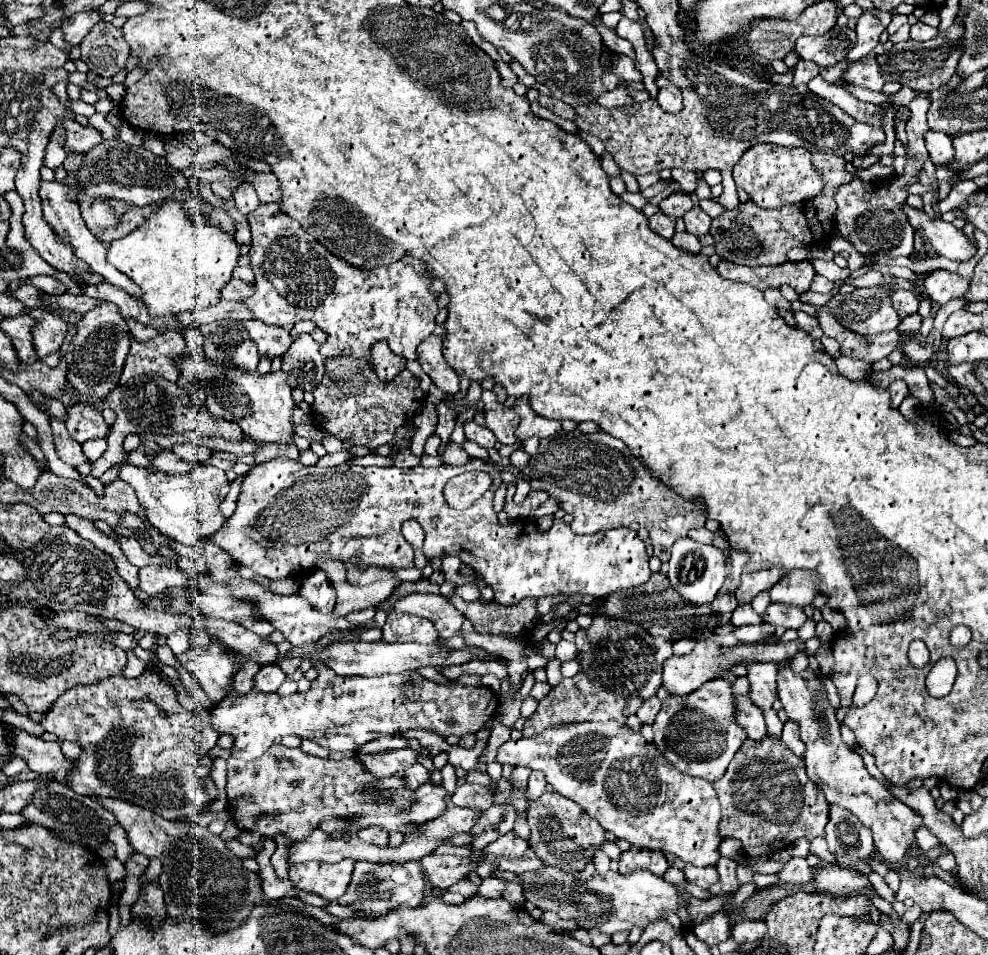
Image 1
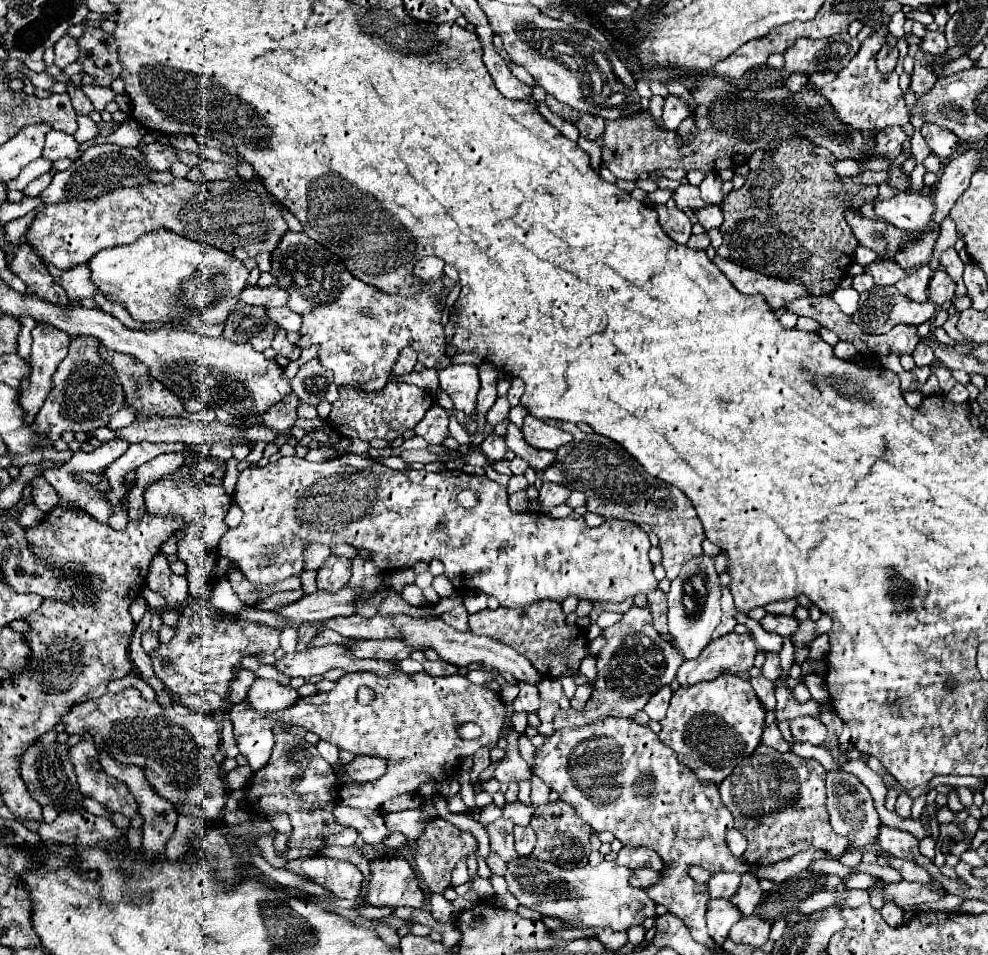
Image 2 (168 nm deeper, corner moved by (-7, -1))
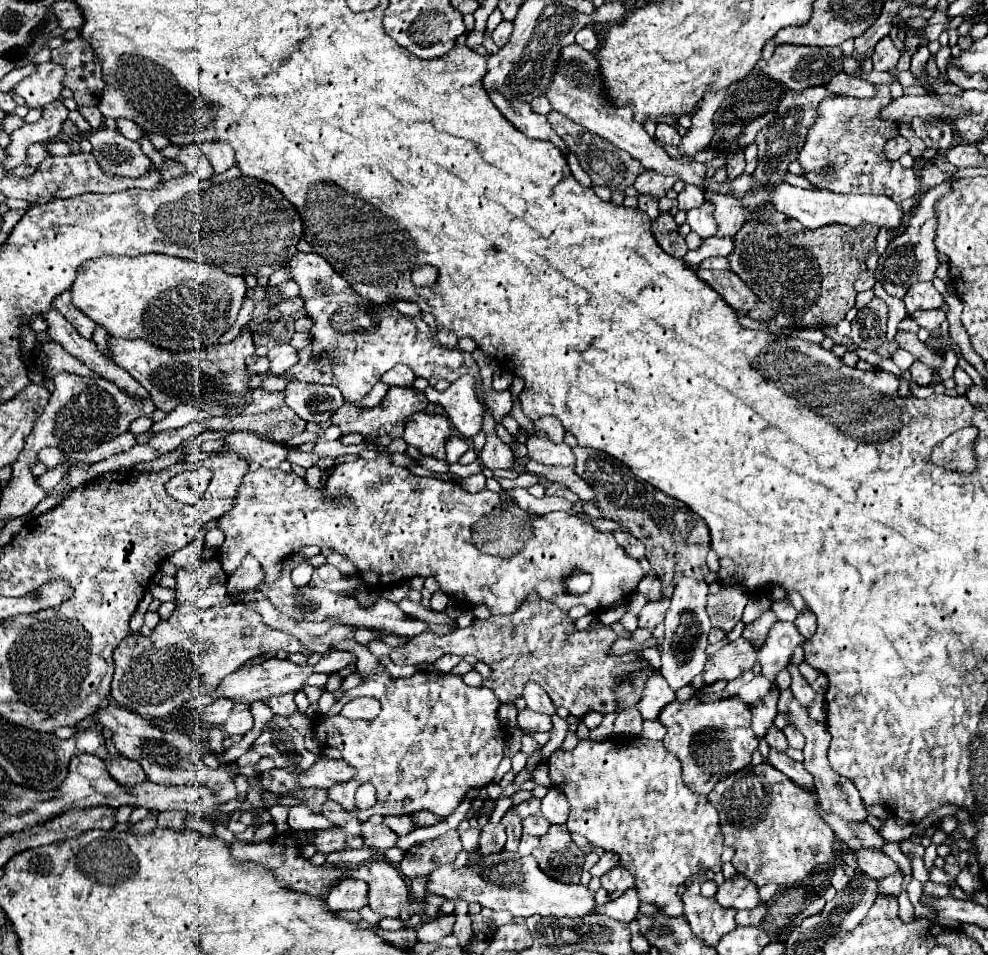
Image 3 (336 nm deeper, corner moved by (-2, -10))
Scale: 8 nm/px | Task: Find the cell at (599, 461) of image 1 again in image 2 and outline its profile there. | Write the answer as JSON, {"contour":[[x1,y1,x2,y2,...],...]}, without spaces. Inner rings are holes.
{"contour":[[564,423,566,431,574,435,570,445,562,445,556,451,556,461,550,469,542,471,544,481,552,481,558,485,568,485,568,489,584,491,586,509,610,519,622,519,632,523,646,523,660,539,662,549,662,565,666,569,666,577,672,581,678,577,680,567,696,555,702,555,700,543,706,539,704,527,696,515,692,501,676,487,648,475,642,465,618,443,598,433,582,433,576,425]]}

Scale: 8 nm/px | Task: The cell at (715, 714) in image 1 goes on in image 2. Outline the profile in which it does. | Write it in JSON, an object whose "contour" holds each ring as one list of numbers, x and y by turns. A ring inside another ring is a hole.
{"contour":[[726,675,708,683,680,687,670,699,666,717,660,721,662,731,658,737,676,751,678,761,692,769,698,779,722,783,760,745,764,715,766,711,750,681]]}

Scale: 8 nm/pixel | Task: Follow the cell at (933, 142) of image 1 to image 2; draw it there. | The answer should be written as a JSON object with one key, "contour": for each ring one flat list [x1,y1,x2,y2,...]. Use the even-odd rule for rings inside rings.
{"contour":[[924,123,924,125,922,125,922,135,924,135,928,147,932,149,932,153,938,155,938,157,944,159,944,161,950,159,950,157,958,151,960,141,958,141,958,137,956,137,954,133,950,133,948,129,942,129,942,127,934,125,934,123]]}

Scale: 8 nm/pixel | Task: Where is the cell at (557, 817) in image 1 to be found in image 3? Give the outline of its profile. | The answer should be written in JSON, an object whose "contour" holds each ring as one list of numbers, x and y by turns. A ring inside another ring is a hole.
{"contour":[[551,826,549,832,541,836,541,844,533,852,533,858,549,878,577,884,583,872,585,854,573,844,565,826]]}

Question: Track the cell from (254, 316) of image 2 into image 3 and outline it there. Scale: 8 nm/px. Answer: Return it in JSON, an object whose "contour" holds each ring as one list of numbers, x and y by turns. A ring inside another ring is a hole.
{"contour":[[271,308,265,316,251,322,255,346,273,348,277,344,289,344,295,334,295,320,281,314,277,308]]}

